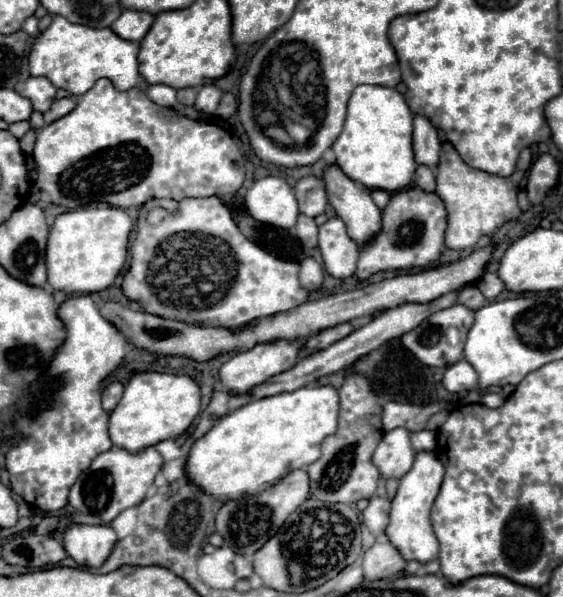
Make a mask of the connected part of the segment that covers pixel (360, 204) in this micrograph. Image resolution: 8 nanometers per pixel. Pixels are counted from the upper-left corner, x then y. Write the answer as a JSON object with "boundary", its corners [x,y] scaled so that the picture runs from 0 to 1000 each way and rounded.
{"boundary":[[[597,275],[575,285],[575,312],[583,338],[611,369],[618,395],[636,409],[661,399],[675,385],[675,348],[657,332],[654,315],[618,298]]]}

